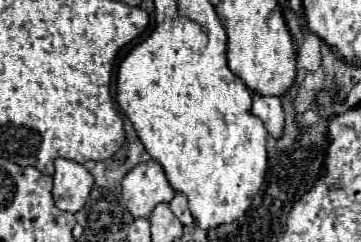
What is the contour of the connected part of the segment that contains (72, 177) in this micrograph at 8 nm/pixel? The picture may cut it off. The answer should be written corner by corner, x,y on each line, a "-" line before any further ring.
57,158
55,160
55,174
53,174
53,198
59,210
65,212
79,212
95,184
95,178
89,174
89,170
73,160

